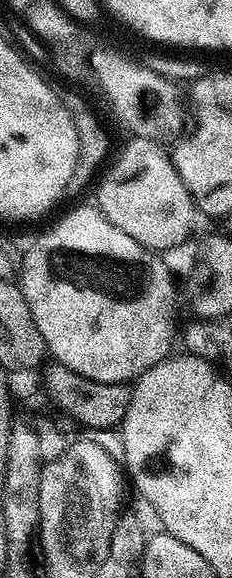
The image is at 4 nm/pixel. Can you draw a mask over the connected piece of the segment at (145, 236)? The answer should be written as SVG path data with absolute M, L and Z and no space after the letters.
M131 136L122 154L109 162L110 170L101 174L97 208L124 235L132 235L136 243L151 251L174 249L186 241L194 229L196 206L180 179L169 152L157 140Z

